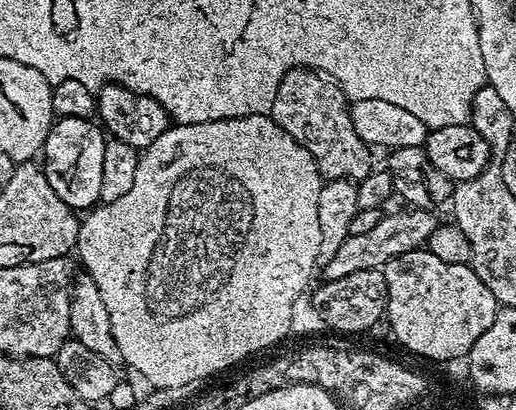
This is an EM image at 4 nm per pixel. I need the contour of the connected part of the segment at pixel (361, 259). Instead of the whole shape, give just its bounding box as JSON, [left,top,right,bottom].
[324,210,436,280]

